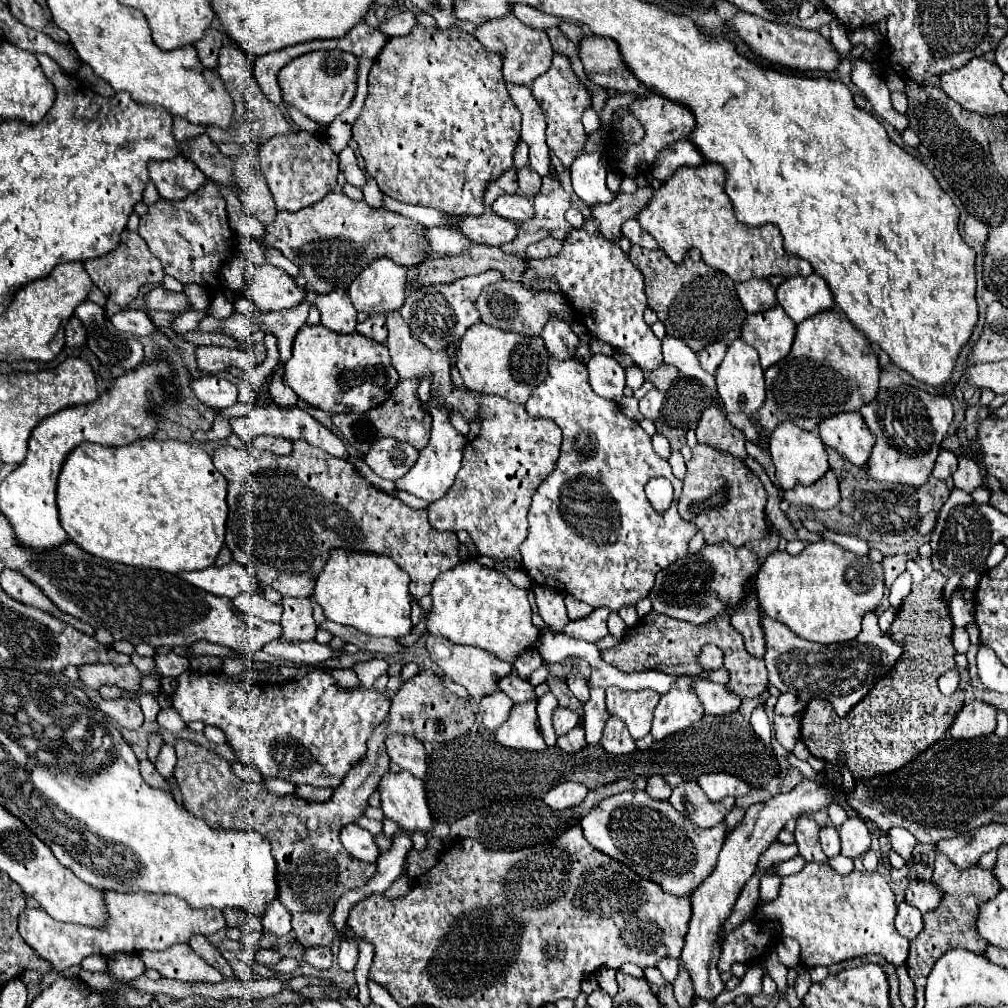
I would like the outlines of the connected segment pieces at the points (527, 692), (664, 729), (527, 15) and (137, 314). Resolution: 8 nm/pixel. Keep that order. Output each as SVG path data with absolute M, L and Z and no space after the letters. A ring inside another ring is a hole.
M511 672L509 676L505 676L499 684L501 684L501 690L503 690L515 704L519 704L519 702L529 702L529 700L535 700L535 698L537 698L535 688L533 688L527 680L523 680L519 674L515 674L515 672Z
M681 676L679 682L661 696L651 728L651 736L655 740L663 740L665 736L689 728L693 722L703 718L703 706L697 696L689 692L689 684L691 678Z
M513 4L513 14L529 28L535 28L535 30L549 30L549 28L559 28L559 24L563 22L561 18L557 16L551 16L551 14L545 14L545 12L539 12L531 6L525 6L525 4Z
M121 310L115 316L111 316L111 324L115 326L115 330L131 334L135 338L149 336L151 332L155 332L153 322L143 310Z

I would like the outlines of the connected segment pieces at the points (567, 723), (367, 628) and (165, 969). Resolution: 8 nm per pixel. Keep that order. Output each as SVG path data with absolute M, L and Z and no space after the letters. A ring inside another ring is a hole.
M559 706L559 708L553 712L553 726L555 726L557 736L565 736L565 734L567 734L569 730L573 730L577 724L579 724L579 716L577 716L573 710Z
M331 548L329 558L315 582L313 596L323 608L325 616L333 622L339 624L349 624L357 628L363 634L371 636L389 636L389 638L405 638L411 634L413 624L409 614L411 614L411 596L407 590L409 576L403 572L391 558L375 552L355 552L355 550L345 550L345 548Z
M175 944L161 952L141 952L141 960L147 968L157 970L165 978L181 982L221 982L219 970L209 966L189 944Z

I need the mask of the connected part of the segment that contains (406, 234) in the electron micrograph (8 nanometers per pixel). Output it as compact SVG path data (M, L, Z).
M327 194L321 202L299 212L277 212L273 224L267 226L263 242L279 248L295 262L307 280L307 288L317 294L327 294L335 288L349 288L355 274L367 268L377 258L391 258L405 268L423 264L429 258L429 244L423 236L425 226L407 216L385 208L371 208L365 200L355 202L345 194Z

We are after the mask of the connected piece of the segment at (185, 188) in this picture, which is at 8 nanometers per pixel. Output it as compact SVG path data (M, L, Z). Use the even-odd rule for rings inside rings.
M185 156L171 162L151 162L149 176L165 200L185 200L207 182L207 176Z

